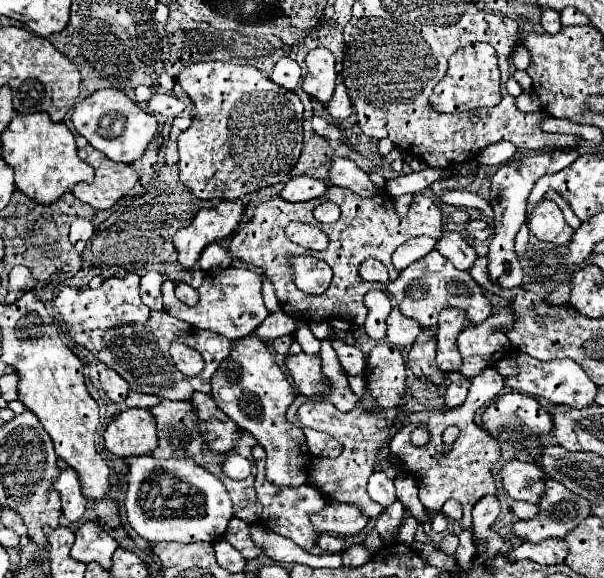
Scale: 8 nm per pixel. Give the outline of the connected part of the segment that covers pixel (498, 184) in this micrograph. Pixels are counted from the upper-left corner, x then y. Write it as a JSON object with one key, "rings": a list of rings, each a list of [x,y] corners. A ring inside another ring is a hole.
{"rings":[[[575,148],[569,150],[551,150],[541,154],[529,154],[519,156],[503,164],[497,174],[491,178],[491,206],[495,210],[495,236],[489,244],[489,278],[503,288],[515,288],[523,282],[523,270],[519,264],[519,258],[515,254],[515,234],[527,220],[527,198],[535,186],[535,182],[545,174],[555,174],[567,166],[571,166],[579,158],[579,152]]]}

